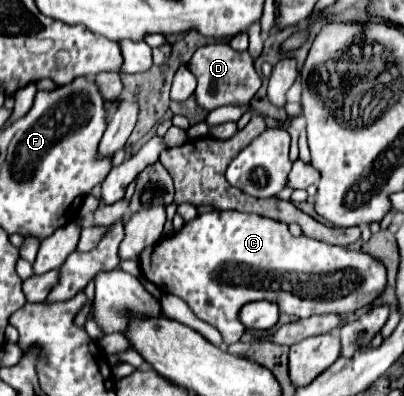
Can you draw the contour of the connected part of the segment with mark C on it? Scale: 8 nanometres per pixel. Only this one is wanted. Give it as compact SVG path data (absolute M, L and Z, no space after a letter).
M210 211L184 223L178 233L172 233L142 251L140 269L162 293L184 299L198 319L216 327L222 333L222 347L240 341L244 335L244 325L238 313L246 303L266 299L278 303L282 313L304 319L322 313L352 313L368 307L386 287L384 265L366 257L366 253L334 247L306 235L292 237L288 225L282 221L236 211Z

